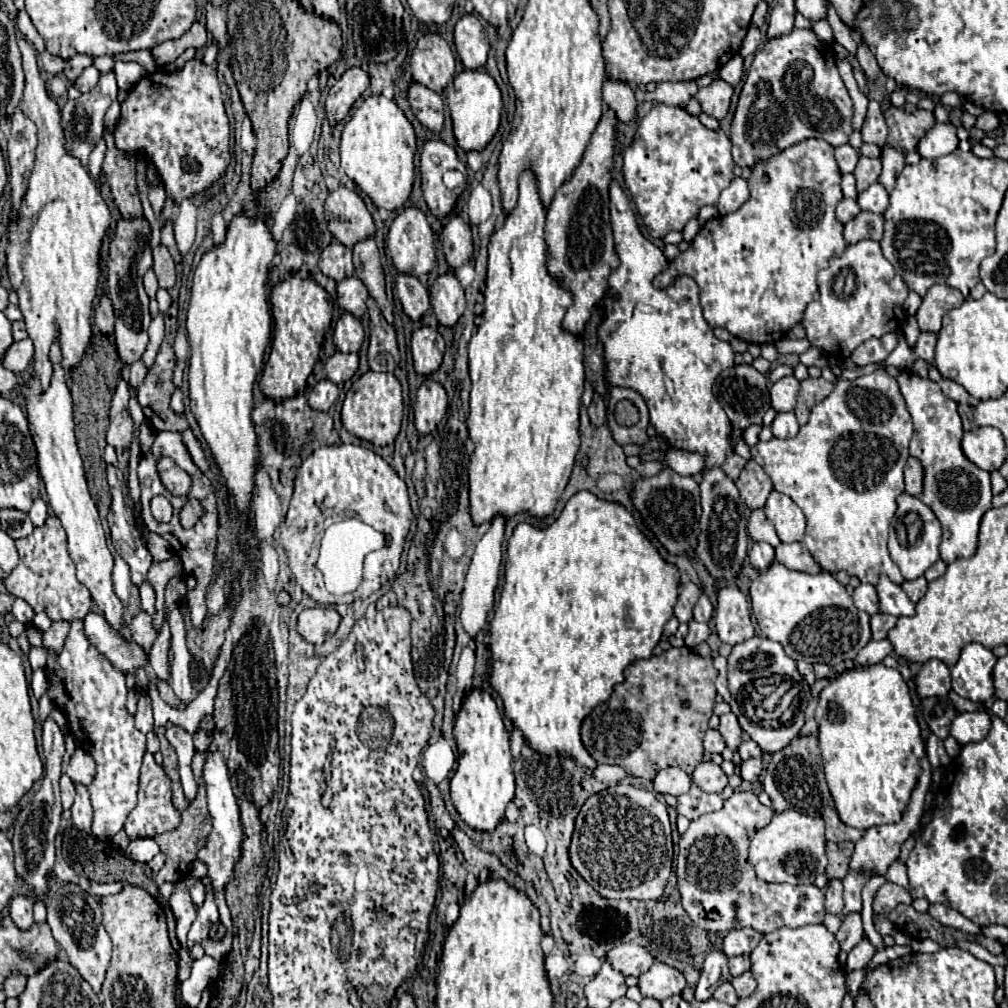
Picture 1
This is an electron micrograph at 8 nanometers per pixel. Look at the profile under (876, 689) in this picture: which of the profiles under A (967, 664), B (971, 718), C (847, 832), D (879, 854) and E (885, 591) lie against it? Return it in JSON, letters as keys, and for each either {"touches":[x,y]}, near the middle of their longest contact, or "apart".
{"A":"apart","B":"apart","C":{"touches":[830,791]},"D":{"touches":[907,804]},"E":"apart"}

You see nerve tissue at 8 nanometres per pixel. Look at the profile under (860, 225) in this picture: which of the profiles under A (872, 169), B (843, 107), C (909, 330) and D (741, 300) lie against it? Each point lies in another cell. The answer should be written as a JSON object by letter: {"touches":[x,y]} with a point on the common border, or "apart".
{"A":"apart","B":"apart","C":"apart","D":{"touches":[843,236]}}

